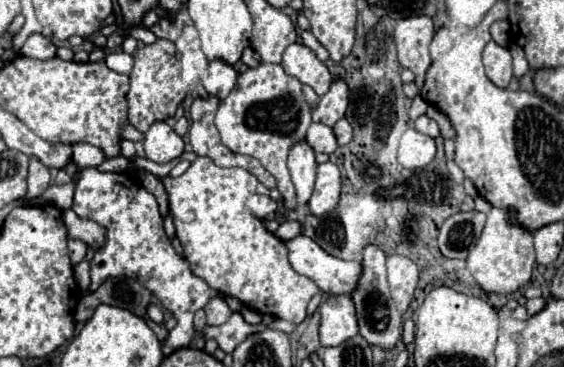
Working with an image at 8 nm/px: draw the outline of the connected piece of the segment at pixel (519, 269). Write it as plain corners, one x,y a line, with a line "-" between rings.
492,207
488,213
486,227
474,247
470,251
466,265
476,283
486,291
486,293
516,293
520,287
530,283
532,269
534,269
534,247
532,247
532,233
522,229
520,225
508,225
508,213
506,209
496,209

